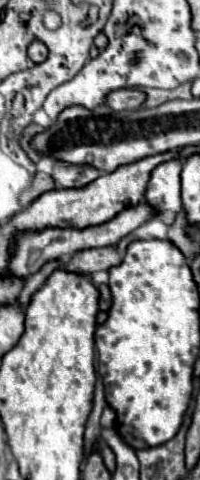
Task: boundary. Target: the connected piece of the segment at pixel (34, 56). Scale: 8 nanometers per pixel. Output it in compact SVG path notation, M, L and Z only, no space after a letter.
M32 41L30 47L28 47L28 57L34 61L34 63L42 63L46 57L48 57L48 49L42 41Z

